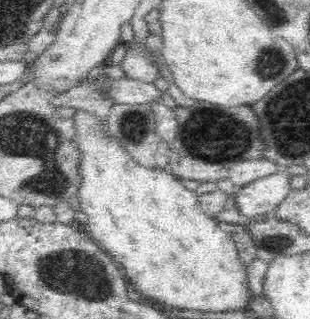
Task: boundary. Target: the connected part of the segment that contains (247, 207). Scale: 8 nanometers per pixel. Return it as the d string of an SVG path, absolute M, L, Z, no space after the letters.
M284 167L246 184L237 192L238 208L248 221L252 216L270 212L288 196L292 177L292 172Z

